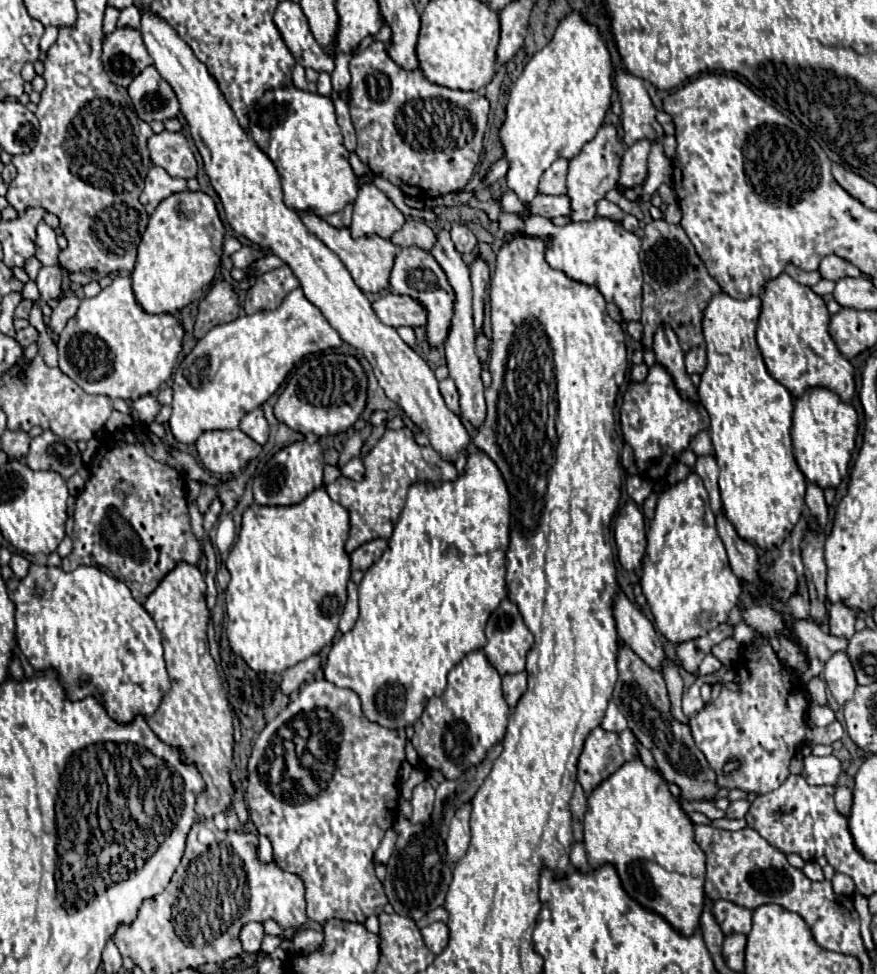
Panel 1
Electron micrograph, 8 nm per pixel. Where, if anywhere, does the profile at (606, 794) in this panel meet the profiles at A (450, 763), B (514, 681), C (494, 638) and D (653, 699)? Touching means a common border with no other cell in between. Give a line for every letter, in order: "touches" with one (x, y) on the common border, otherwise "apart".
A: apart
B: apart
C: apart
D: touches (662, 774)

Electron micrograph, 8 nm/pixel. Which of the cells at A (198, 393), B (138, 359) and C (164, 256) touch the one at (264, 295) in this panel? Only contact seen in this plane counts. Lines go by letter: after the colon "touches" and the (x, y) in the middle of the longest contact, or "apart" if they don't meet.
A: touches (275, 307)
B: apart
C: apart

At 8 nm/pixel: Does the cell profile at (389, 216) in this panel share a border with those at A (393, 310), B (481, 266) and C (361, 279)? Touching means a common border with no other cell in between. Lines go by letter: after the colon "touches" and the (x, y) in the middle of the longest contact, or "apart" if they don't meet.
A: apart
B: apart
C: touches (367, 235)

